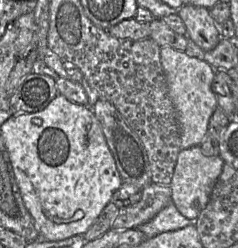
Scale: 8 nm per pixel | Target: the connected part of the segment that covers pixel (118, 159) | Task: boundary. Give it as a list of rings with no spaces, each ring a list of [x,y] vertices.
[[[99,99],[92,107],[123,183],[143,189],[152,182],[146,150],[137,134],[107,100]]]

